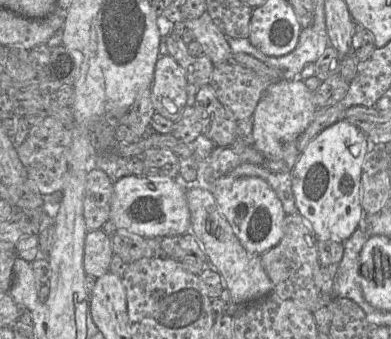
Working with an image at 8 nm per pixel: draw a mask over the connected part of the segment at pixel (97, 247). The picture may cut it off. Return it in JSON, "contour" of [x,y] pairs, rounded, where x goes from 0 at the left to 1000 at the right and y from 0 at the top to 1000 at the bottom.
{"contour":[[[266,678],[223,684],[212,770],[220,808],[253,820],[279,802],[289,752],[284,699]]]}

